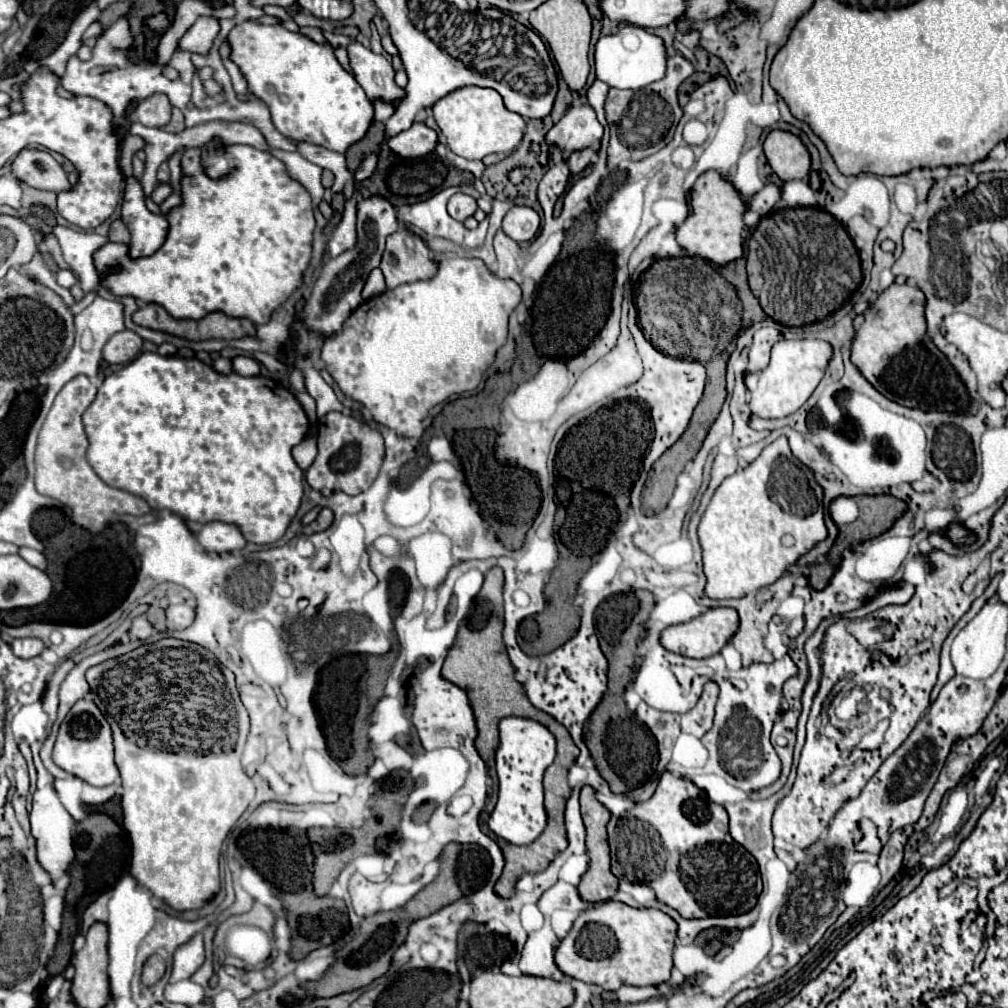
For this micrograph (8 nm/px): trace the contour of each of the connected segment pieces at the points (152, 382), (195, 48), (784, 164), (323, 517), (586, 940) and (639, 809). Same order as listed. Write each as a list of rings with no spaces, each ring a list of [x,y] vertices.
[[[147,351],[147,353],[141,353],[137,359],[133,359],[129,365],[121,367],[119,371],[111,373],[109,377],[105,377],[95,401],[83,413],[83,425],[85,425],[85,435],[89,439],[87,461],[91,463],[93,471],[107,485],[129,491],[129,493],[145,499],[149,503],[149,507],[155,511],[167,509],[171,513],[177,513],[183,519],[197,521],[197,523],[209,523],[209,521],[233,523],[241,529],[241,533],[245,533],[245,539],[249,543],[269,545],[283,537],[285,529],[289,527],[291,519],[295,517],[295,513],[301,505],[305,477],[303,477],[303,469],[293,461],[291,449],[305,439],[305,435],[309,431],[309,419],[307,419],[301,403],[295,399],[295,395],[269,377],[261,377],[261,375],[243,377],[239,373],[223,375],[223,373],[217,373],[211,365],[199,361],[197,357],[163,357],[159,353]]]
[[[199,17],[195,25],[183,35],[179,47],[189,49],[193,53],[207,53],[217,33],[219,33],[219,23],[215,17]]]
[[[771,131],[763,143],[765,157],[781,181],[809,179],[811,157],[799,137],[787,131]]]
[[[323,507],[319,517],[313,523],[303,527],[303,535],[313,535],[313,533],[319,533],[319,531],[325,531],[327,527],[331,527],[331,523],[333,523],[333,511],[329,507]]]
[[[603,901],[597,907],[591,907],[587,911],[583,911],[571,931],[567,933],[567,937],[559,943],[557,951],[555,951],[555,963],[557,967],[579,981],[585,983],[593,983],[603,987],[605,991],[617,991],[621,985],[659,985],[669,981],[671,969],[673,969],[673,945],[675,945],[675,937],[677,937],[677,923],[665,915],[659,909],[635,909],[622,903],[614,901]]]
[[[663,773],[653,797],[645,803],[637,803],[631,811],[617,817],[611,816],[607,823],[609,847],[611,847],[611,871],[627,881],[649,885],[657,899],[673,907],[681,917],[729,917],[741,915],[755,907],[757,897],[763,891],[759,865],[755,857],[737,845],[727,829],[727,813],[721,805],[711,803],[699,787],[691,781]]]

